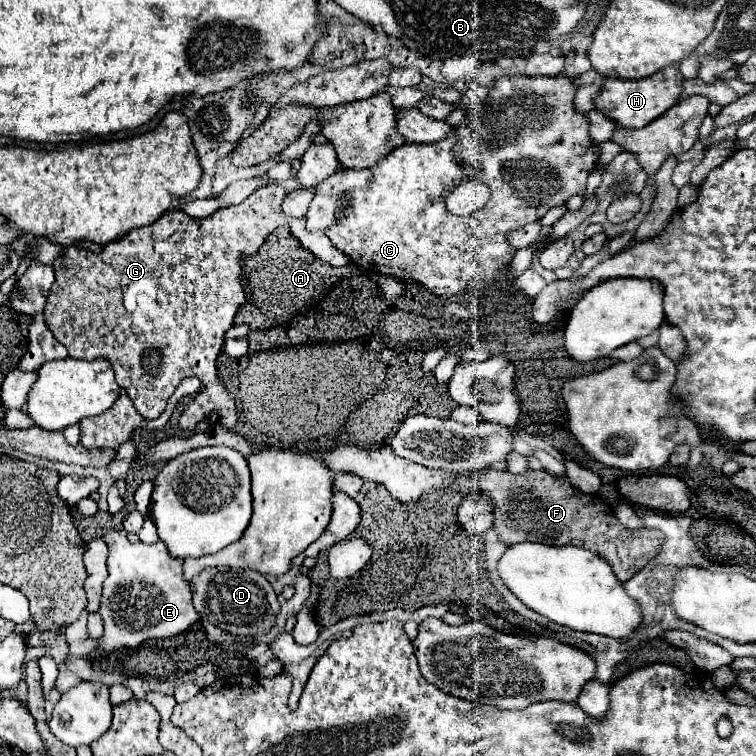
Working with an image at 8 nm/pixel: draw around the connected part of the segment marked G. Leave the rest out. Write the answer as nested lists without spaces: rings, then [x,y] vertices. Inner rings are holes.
[[[265,185],[253,191],[243,203],[217,209],[213,215],[205,219],[189,217],[183,209],[169,209],[163,217],[159,217],[153,225],[133,229],[119,241],[109,243],[103,251],[93,253],[81,247],[63,247],[63,255],[59,255],[53,263],[55,267],[55,283],[47,297],[45,305],[45,323],[49,331],[67,347],[69,357],[93,361],[97,357],[109,359],[115,371],[115,379],[119,387],[127,389],[129,399],[137,407],[139,415],[147,421],[157,419],[185,377],[197,377],[201,382],[199,395],[191,401],[191,405],[183,411],[179,425],[183,431],[195,431],[203,419],[209,419],[213,413],[223,417],[225,429],[231,429],[237,421],[237,408],[234,399],[221,387],[221,381],[215,369],[219,353],[223,350],[225,333],[233,327],[233,317],[237,309],[245,303],[245,293],[239,283],[241,275],[241,255],[255,255],[263,245],[265,237],[277,229],[279,225],[289,225],[291,235],[315,257],[323,263],[341,267],[347,265],[349,259],[343,251],[339,251],[327,235],[311,233],[305,229],[305,217],[293,219],[281,213],[281,201],[285,197],[285,189],[277,185]],[[147,349],[161,349],[161,371],[157,377],[147,377],[141,369],[141,355]]]

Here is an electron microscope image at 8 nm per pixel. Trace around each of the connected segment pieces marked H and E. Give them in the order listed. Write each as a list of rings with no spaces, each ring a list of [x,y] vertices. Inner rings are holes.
[[[669,65],[663,71],[639,81],[623,81],[623,79],[605,77],[601,83],[599,95],[595,97],[595,111],[603,113],[611,121],[615,121],[619,127],[629,127],[629,129],[645,127],[655,117],[665,113],[673,103],[677,103],[681,85],[683,85],[683,79],[675,65]]]
[[[111,531],[105,535],[105,541],[109,543],[109,559],[107,559],[107,569],[109,577],[103,581],[103,597],[101,597],[101,615],[105,623],[105,633],[99,643],[99,651],[103,655],[119,649],[119,647],[137,647],[145,639],[163,639],[163,637],[173,637],[183,631],[187,631],[197,619],[197,611],[191,603],[191,589],[189,583],[183,581],[181,577],[181,559],[175,559],[169,555],[167,545],[163,541],[157,541],[153,545],[145,543],[129,543],[125,531]]]

